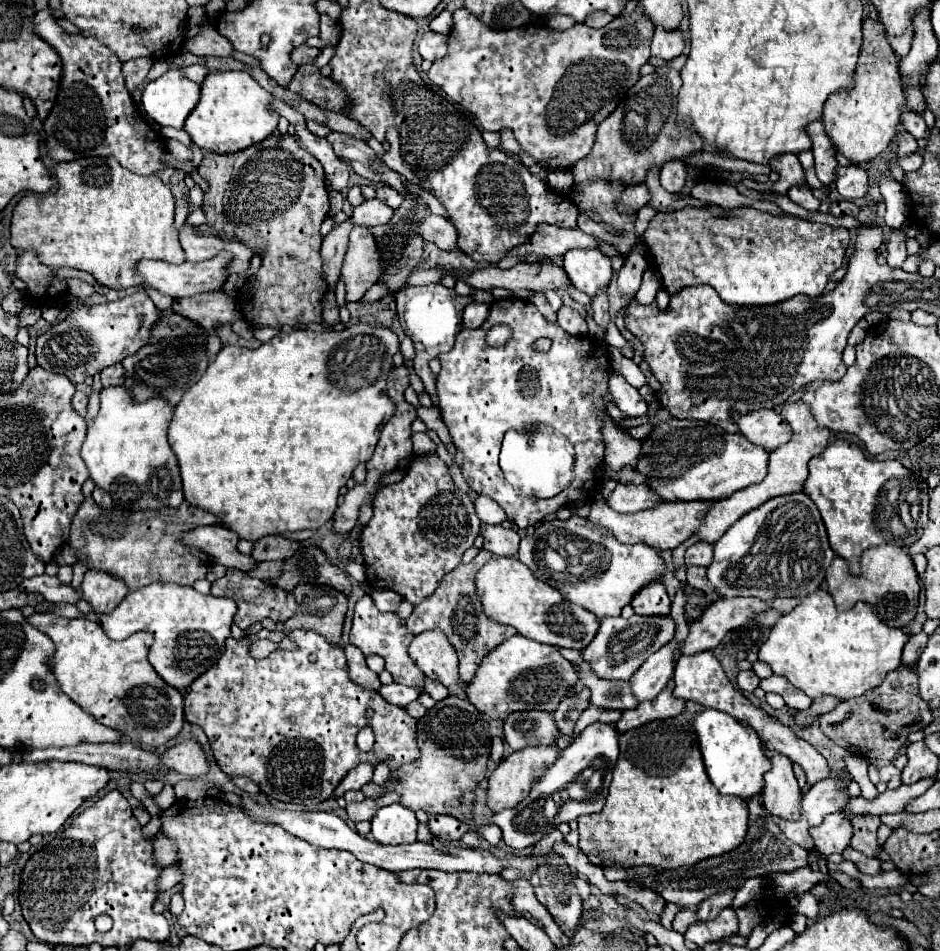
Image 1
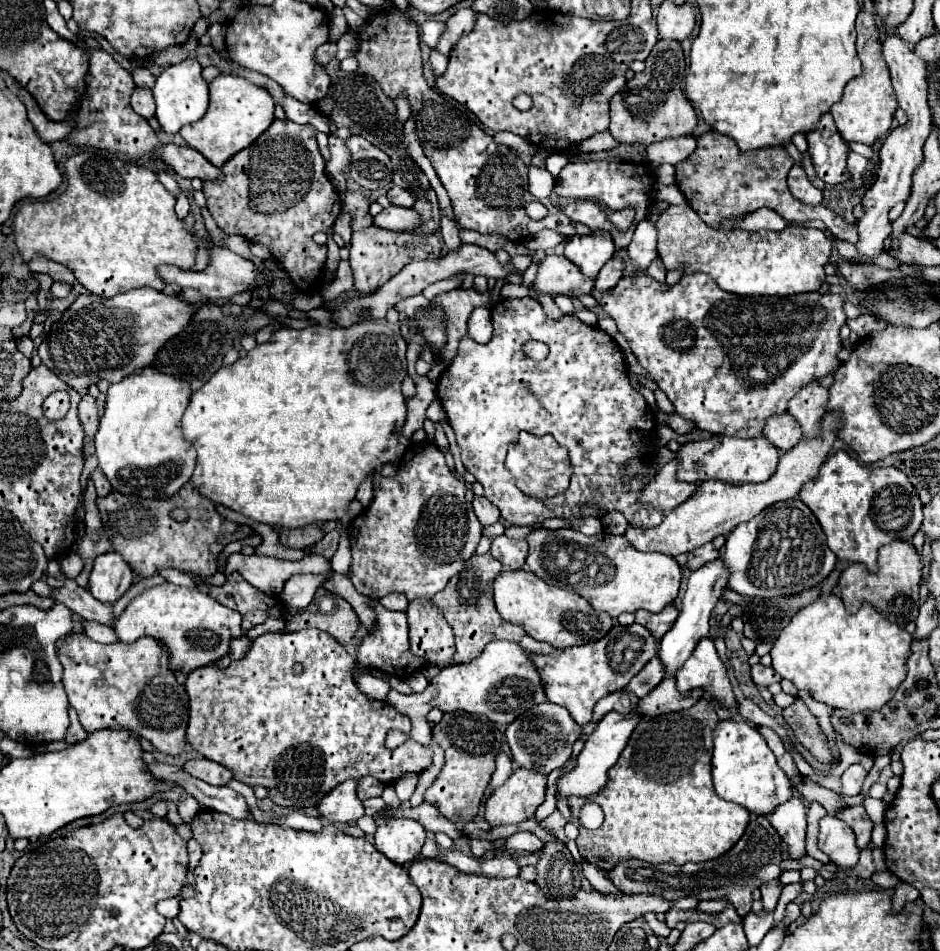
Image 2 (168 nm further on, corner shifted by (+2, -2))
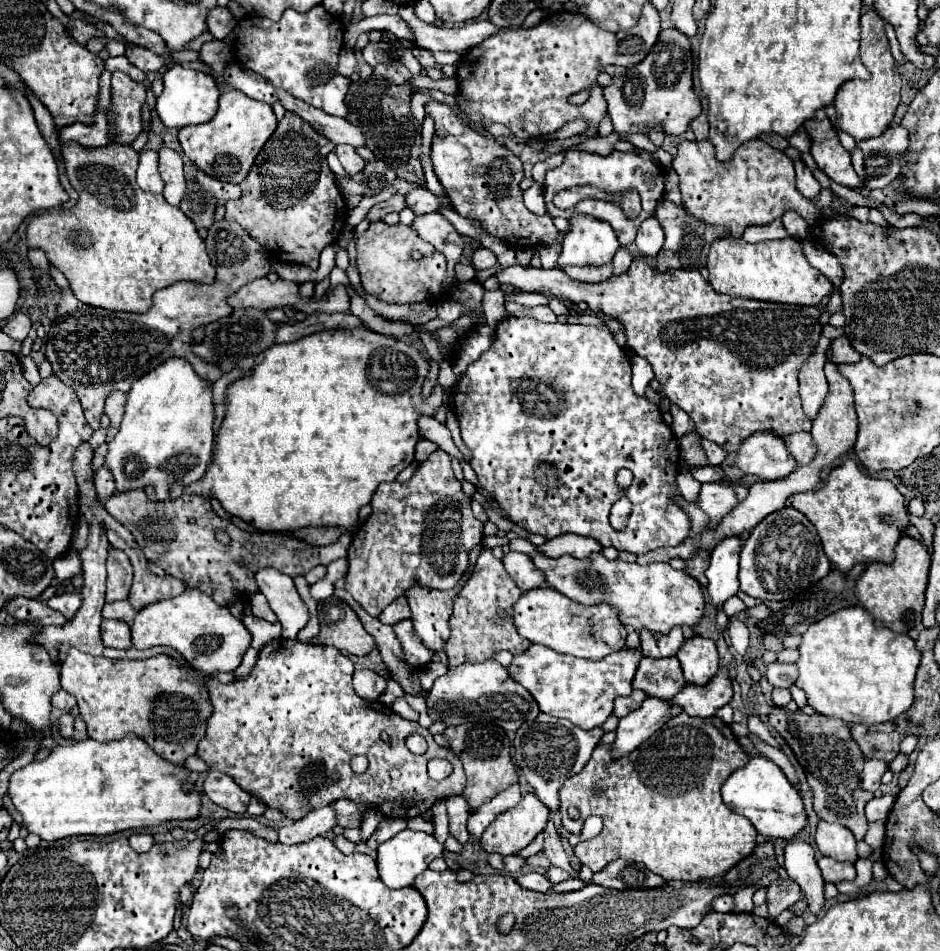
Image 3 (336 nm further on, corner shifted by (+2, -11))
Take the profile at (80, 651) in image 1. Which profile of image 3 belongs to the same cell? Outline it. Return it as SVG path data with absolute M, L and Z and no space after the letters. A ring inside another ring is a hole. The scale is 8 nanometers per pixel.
M73 647L73 651L69 651L67 659L61 665L61 687L77 697L77 705L81 717L87 723L91 739L113 741L125 737L127 733L137 733L151 745L151 749L155 749L159 755L163 755L173 763L181 763L187 757L195 755L199 741L205 737L207 719L213 713L213 705L209 703L207 683L209 675L199 673L187 663L181 663L179 659L173 659L169 655L155 655L143 661L131 661L131 659L113 661L107 657L87 655Z

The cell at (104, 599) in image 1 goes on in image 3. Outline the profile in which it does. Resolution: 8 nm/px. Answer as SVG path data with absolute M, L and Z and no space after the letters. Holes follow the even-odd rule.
M111 547L107 559L107 603L127 599L131 583L133 583L133 567L129 563L129 557L123 551Z

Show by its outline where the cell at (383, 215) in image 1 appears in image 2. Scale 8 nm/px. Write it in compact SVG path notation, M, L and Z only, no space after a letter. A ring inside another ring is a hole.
M389 206L373 216L373 226L385 230L413 230L419 224L419 216L411 208Z

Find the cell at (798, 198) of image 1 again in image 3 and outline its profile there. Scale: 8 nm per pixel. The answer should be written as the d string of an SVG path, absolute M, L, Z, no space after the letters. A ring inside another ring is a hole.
M795 161L795 171L797 171L797 191L801 191L801 195L805 195L807 199L813 199L821 189L819 181L813 177L813 173L807 169L803 161Z

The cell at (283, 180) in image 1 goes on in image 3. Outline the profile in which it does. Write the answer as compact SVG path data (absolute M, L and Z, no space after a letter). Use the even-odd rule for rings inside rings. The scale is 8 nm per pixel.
M287 111L255 159L253 171L241 183L243 197L225 205L225 219L239 223L259 243L265 243L279 263L299 263L317 269L319 253L337 241L347 217L335 175L327 165L331 151L335 151L335 143L319 135L299 115Z

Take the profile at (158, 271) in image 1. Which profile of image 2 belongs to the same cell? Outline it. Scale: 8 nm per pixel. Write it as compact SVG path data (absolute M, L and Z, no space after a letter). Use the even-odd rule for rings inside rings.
M213 244L211 246L211 260L207 264L205 270L201 272L193 272L193 270L181 270L177 266L159 266L157 268L159 276L163 278L165 284L175 284L179 288L195 288L199 290L207 300L221 300L221 298L231 298L239 292L245 292L245 290L251 290L255 286L255 278L257 278L257 268L253 266L253 262L241 258L239 254L219 246L219 244Z

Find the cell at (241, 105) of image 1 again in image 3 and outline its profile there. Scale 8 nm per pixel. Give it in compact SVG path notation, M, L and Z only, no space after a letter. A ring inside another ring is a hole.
M227 89L219 97L217 115L205 125L189 125L179 129L179 143L191 163L213 179L223 183L241 183L265 141L273 135L277 127L277 117L269 103L255 101L237 89Z

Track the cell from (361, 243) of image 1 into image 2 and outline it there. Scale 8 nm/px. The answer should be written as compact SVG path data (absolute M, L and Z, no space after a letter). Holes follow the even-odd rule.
M369 226L365 230L353 232L351 248L349 248L349 264L355 278L355 290L363 296L373 294L377 288L381 288L389 278L393 278L397 272L401 272L409 262L423 260L423 258L439 258L441 256L441 242L437 236L429 238L413 238L409 232L391 232L377 226ZM423 246L433 246L433 252L427 254Z

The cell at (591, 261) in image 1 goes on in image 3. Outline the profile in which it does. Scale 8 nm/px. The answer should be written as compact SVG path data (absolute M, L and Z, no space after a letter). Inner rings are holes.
M573 215L569 231L563 235L559 267L567 265L605 265L619 249L613 227L591 215Z

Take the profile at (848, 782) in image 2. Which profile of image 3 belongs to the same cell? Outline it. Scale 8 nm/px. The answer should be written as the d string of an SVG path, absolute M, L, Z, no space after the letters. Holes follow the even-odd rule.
M869 759L865 763L865 771L863 771L863 781L861 781L861 787L865 791L877 791L879 785L881 785L881 777L885 771L889 771L889 763L887 761L881 761L881 759Z

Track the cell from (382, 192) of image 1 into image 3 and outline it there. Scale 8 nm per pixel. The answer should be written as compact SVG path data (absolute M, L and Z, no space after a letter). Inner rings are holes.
M417 187L417 189L409 191L407 193L407 203L409 203L409 209L413 213L417 213L417 215L421 215L421 213L433 213L433 211L439 211L443 207L451 207L451 203L449 203L447 197L437 197L427 187Z

